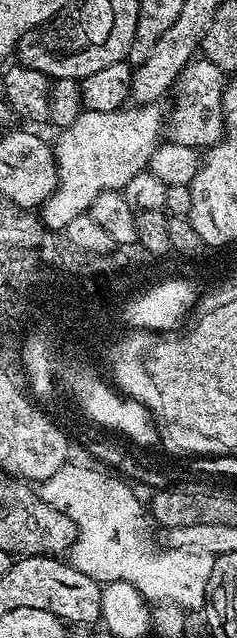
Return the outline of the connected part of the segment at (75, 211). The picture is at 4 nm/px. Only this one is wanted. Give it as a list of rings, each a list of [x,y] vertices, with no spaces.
[[[138,106],[113,110],[112,112],[92,112],[83,109],[77,120],[68,128],[63,129],[58,135],[58,143],[53,143],[54,161],[58,163],[57,188],[52,196],[40,207],[40,217],[47,229],[55,232],[65,231],[76,216],[87,213],[93,201],[105,190],[125,191],[128,180],[132,176],[143,173],[150,165],[150,157],[158,149],[164,138],[164,114],[162,118],[162,106]]]

